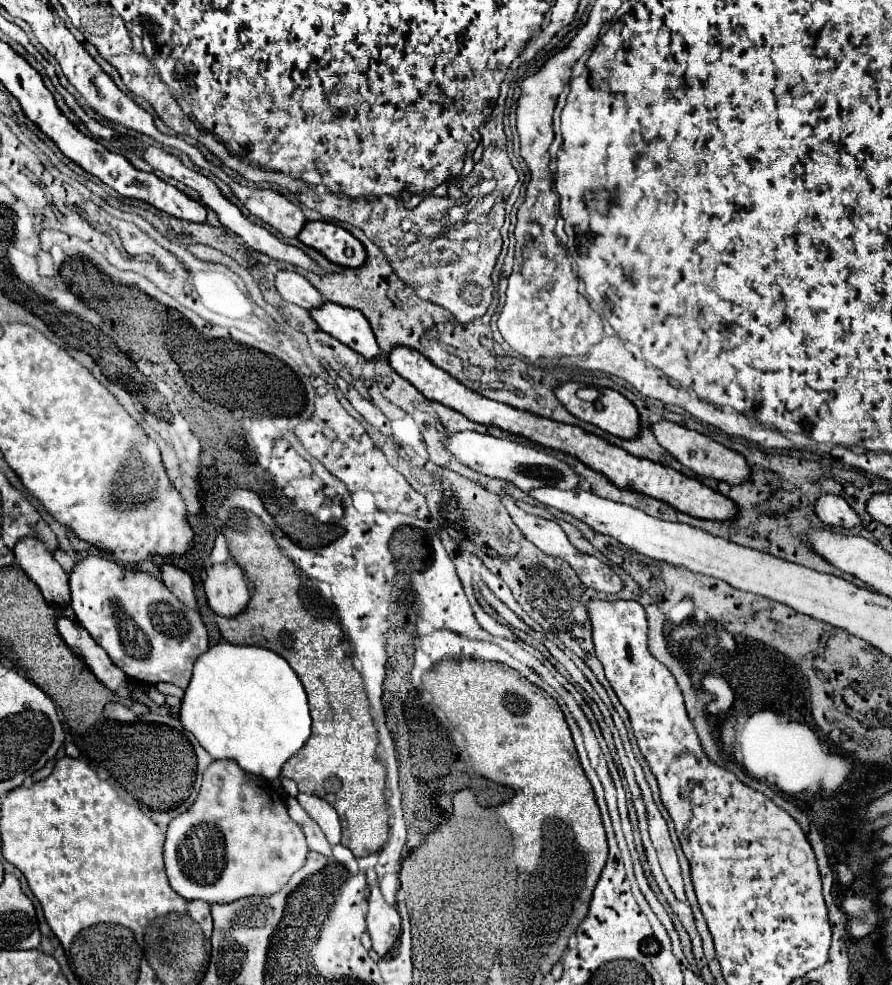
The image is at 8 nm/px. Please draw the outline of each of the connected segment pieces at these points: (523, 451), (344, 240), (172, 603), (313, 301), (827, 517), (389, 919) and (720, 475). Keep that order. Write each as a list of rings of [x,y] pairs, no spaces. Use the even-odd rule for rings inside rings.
[[[458,432],[446,440],[446,446],[456,458],[460,458],[466,466],[474,468],[476,472],[490,476],[490,478],[500,478],[500,480],[512,482],[524,492],[536,490],[540,486],[556,486],[560,490],[576,490],[580,484],[580,476],[564,460],[560,460],[554,454],[544,454],[528,444],[518,444],[514,440],[494,438],[494,436],[478,434],[478,432]]]
[[[308,222],[300,232],[300,242],[322,252],[330,262],[344,268],[360,268],[366,262],[364,244],[348,230],[328,222]]]
[[[88,556],[74,566],[70,576],[72,590],[72,610],[88,634],[98,646],[106,650],[112,662],[122,668],[130,678],[142,684],[170,682],[174,686],[186,688],[192,676],[192,666],[200,654],[208,650],[208,634],[196,610],[186,608],[160,580],[146,572],[130,570],[104,556]]]
[[[278,270],[276,272],[276,290],[282,294],[284,300],[298,304],[306,310],[318,308],[324,304],[322,294],[298,272],[294,270]]]
[[[820,494],[816,500],[816,516],[826,524],[826,526],[840,526],[840,528],[850,528],[850,526],[860,526],[862,520],[860,516],[848,506],[848,502],[836,494]]]
[[[368,868],[364,874],[370,884],[370,898],[368,898],[370,910],[368,910],[368,918],[366,918],[368,934],[372,938],[374,952],[378,956],[386,956],[400,936],[400,914],[394,906],[386,904],[386,900],[382,898],[378,884],[376,884],[374,868]]]
[[[660,420],[660,422],[654,422],[650,426],[650,430],[654,432],[658,444],[668,450],[682,466],[690,468],[692,472],[700,474],[700,476],[708,476],[708,478],[716,478],[716,480],[724,480],[728,484],[740,484],[744,482],[744,478],[750,476],[750,470],[748,470],[748,464],[744,460],[742,454],[714,442],[712,438],[704,436],[704,434],[698,434],[694,430],[688,430],[680,424],[674,424],[670,420]]]

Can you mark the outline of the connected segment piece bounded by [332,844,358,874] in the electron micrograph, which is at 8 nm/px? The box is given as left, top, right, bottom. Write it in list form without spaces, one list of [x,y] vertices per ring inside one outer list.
[[[336,844],[336,846],[332,846],[332,852],[334,852],[334,858],[336,858],[340,864],[344,864],[352,874],[358,874],[358,862],[356,862],[354,854],[352,854],[346,846]]]

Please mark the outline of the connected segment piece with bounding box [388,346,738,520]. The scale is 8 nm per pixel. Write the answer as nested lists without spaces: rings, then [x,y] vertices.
[[[394,346],[392,352],[388,354],[388,362],[402,378],[406,378],[410,384],[414,384],[428,400],[440,402],[440,404],[464,414],[472,422],[494,424],[494,426],[498,426],[502,430],[508,430],[512,434],[520,434],[520,436],[524,436],[524,438],[528,438],[528,440],[532,440],[536,444],[546,446],[546,448],[562,450],[566,454],[572,454],[572,456],[580,458],[586,466],[590,466],[592,470],[598,470],[604,476],[608,476],[610,482],[614,482],[618,488],[628,488],[628,490],[648,494],[648,496],[652,496],[656,500],[662,500],[662,502],[674,506],[680,512],[686,512],[690,516],[704,518],[704,520],[726,520],[726,518],[734,518],[738,514],[736,504],[732,504],[726,496],[722,496],[722,494],[710,490],[708,486],[700,484],[696,478],[684,478],[682,472],[672,470],[670,466],[662,466],[662,464],[654,464],[654,462],[644,460],[644,458],[636,458],[636,456],[628,454],[626,450],[622,450],[618,446],[612,446],[604,438],[584,432],[578,426],[558,424],[554,420],[540,418],[540,416],[534,416],[530,412],[522,412],[522,410],[516,410],[512,406],[488,400],[488,398],[472,392],[464,384],[460,384],[456,378],[446,374],[442,368],[432,364],[426,356],[422,356],[416,350],[410,350],[406,346]]]

